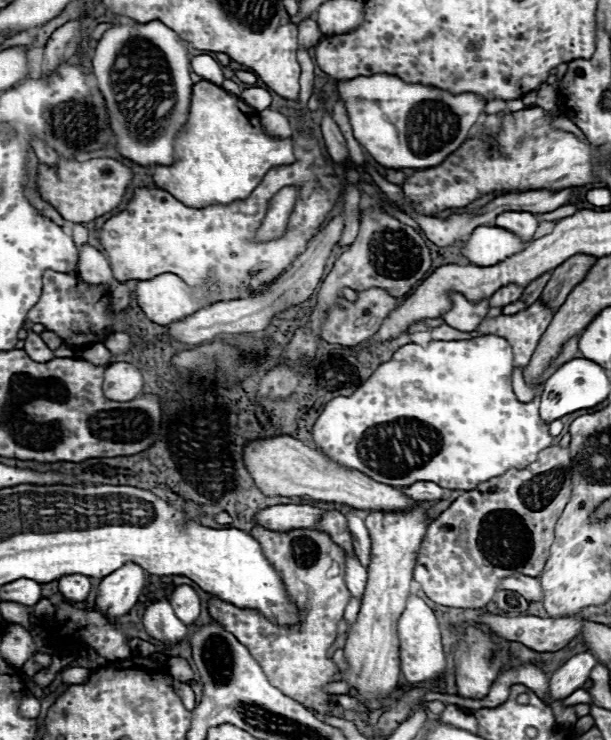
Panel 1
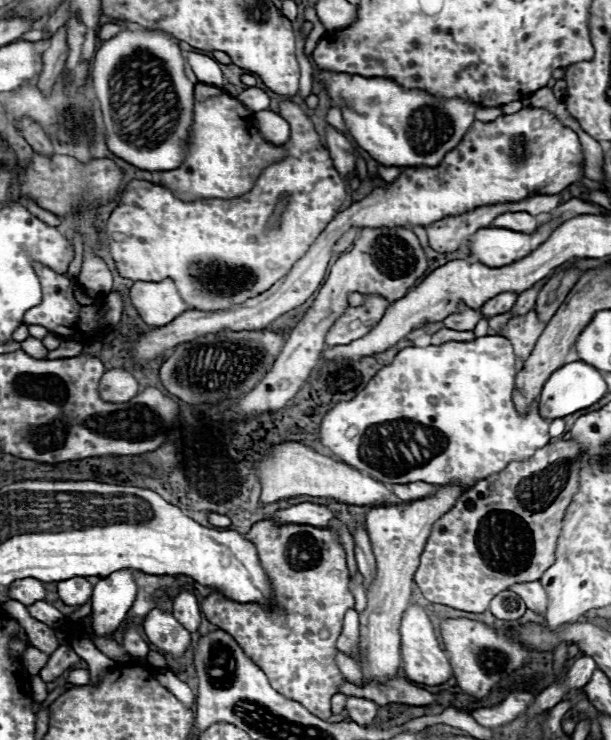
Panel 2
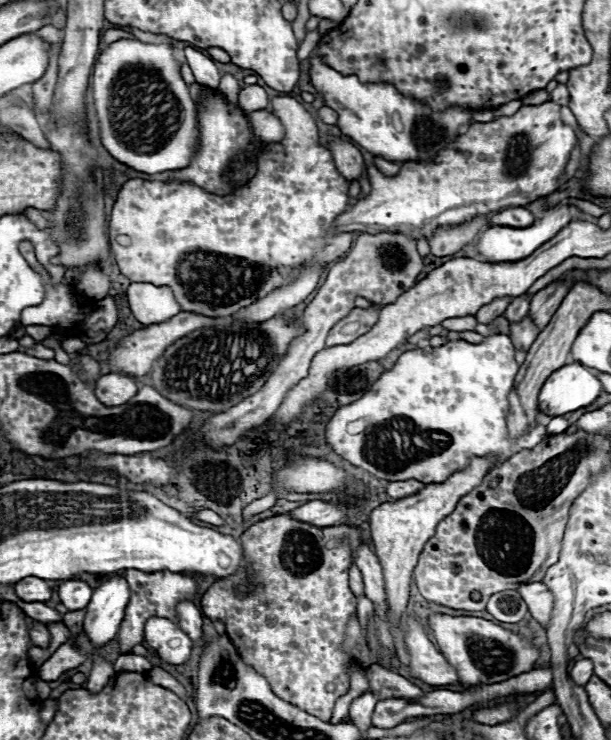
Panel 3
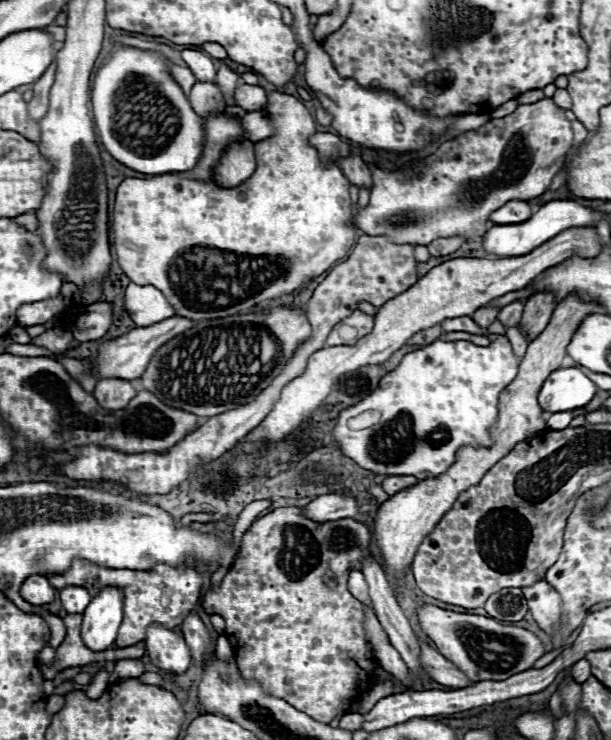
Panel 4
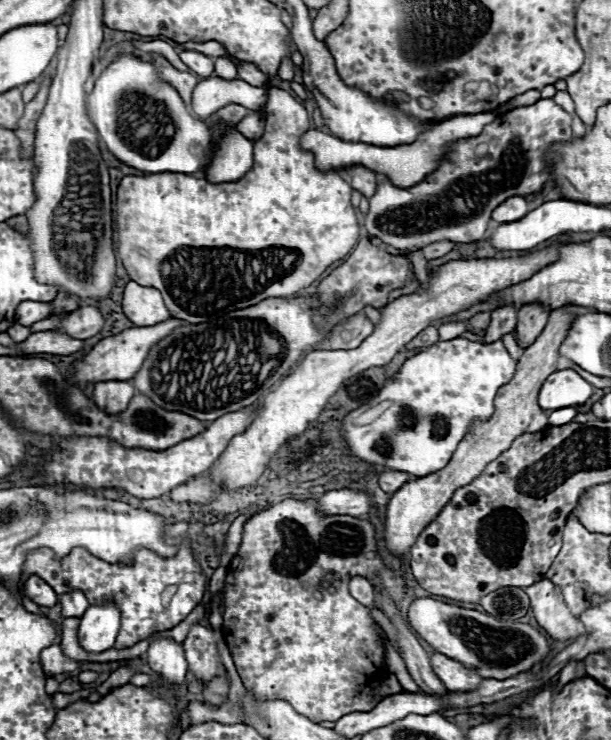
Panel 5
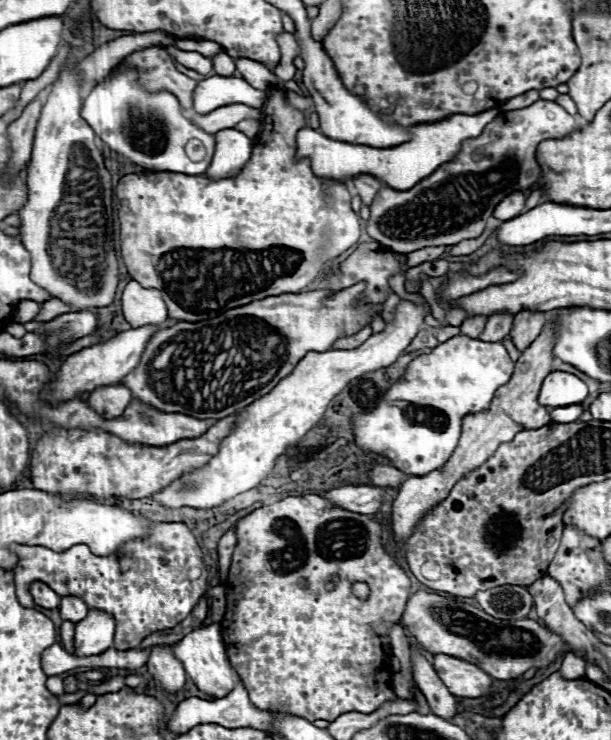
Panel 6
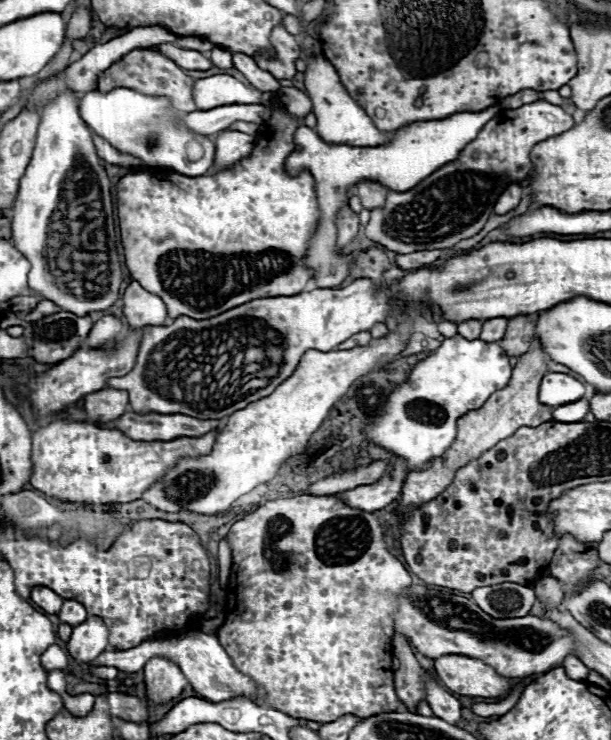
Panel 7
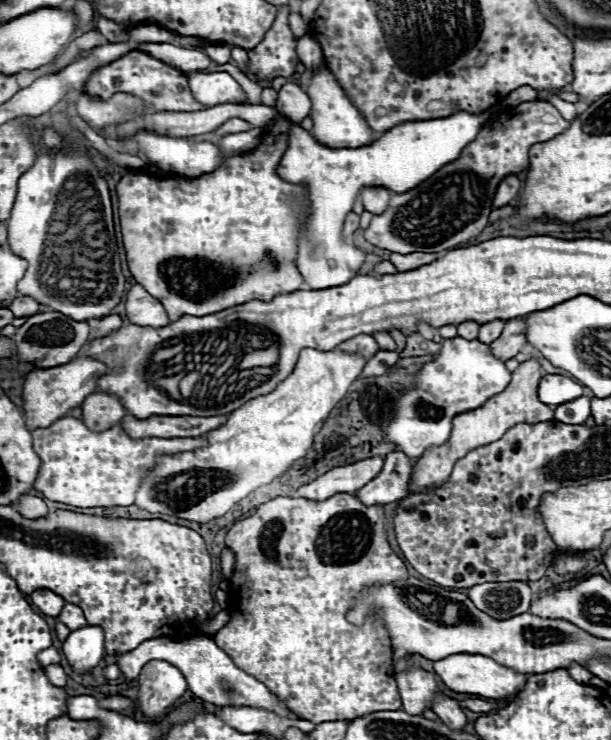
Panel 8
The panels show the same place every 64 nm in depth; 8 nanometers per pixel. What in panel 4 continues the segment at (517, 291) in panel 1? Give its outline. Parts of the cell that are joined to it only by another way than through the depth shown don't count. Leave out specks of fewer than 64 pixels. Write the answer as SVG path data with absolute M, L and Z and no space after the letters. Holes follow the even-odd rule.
M486 306L486 308L478 308L474 314L472 314L472 318L474 318L474 322L478 324L478 326L482 326L482 328L488 328L494 320L496 320L496 316L498 316L498 310L500 308L496 308L496 306Z

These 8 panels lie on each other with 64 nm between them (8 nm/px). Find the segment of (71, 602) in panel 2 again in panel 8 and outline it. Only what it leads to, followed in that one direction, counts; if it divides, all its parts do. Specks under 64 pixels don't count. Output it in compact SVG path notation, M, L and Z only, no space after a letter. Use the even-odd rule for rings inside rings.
M70 602L64 604L62 612L58 614L58 620L64 622L70 630L76 630L76 628L86 626L86 618L84 618L84 614L82 614L82 608L76 606L76 604L70 604Z

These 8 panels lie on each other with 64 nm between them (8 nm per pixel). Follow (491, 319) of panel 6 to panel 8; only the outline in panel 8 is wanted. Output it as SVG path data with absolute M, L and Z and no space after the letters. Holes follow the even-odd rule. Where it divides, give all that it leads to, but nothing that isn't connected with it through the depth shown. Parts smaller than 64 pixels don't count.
M492 320L492 322L486 322L486 324L480 326L478 340L484 342L484 344L490 344L490 342L494 342L494 340L502 334L502 328L504 328L504 320Z

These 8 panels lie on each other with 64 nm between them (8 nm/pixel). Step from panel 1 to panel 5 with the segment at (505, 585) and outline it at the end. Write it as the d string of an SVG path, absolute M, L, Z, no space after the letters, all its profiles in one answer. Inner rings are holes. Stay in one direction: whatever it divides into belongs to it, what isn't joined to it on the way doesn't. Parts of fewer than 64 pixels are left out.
M540 580L526 588L530 606L540 628L544 628L554 640L576 640L584 634L584 624L574 618L564 604L562 594L550 580Z

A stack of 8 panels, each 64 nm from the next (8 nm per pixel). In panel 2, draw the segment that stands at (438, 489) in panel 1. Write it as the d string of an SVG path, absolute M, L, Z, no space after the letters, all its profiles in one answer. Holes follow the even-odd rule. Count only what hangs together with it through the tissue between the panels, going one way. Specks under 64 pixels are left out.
M410 482L410 484L394 484L392 486L392 492L400 500L420 500L420 498L434 494L436 490L438 490L438 486L430 486L428 482Z

